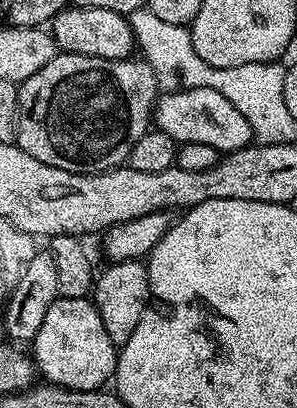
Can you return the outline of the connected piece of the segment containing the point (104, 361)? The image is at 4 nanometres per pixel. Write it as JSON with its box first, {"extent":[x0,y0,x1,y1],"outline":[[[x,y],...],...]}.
{"extent":[32,297,118,390],"outline":[[[59,297],[48,308],[44,315],[44,324],[40,324],[40,332],[36,332],[32,343],[32,361],[37,373],[42,374],[51,386],[63,386],[69,390],[101,390],[113,379],[114,369],[118,363],[118,350],[108,340],[108,331],[100,321],[100,312],[96,312],[93,301],[89,297]]]}

